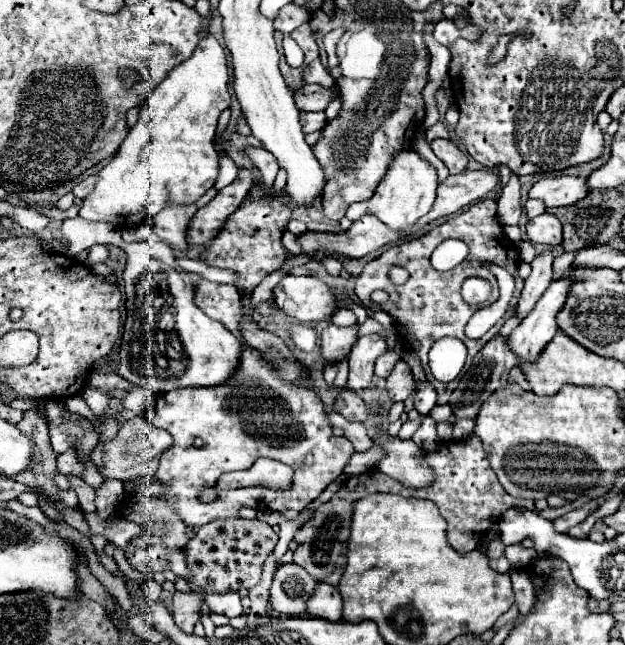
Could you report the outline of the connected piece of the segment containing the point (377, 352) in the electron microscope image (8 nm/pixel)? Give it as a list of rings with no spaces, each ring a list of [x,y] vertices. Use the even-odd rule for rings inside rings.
[[[374,333],[364,335],[356,341],[356,345],[350,351],[350,377],[348,387],[350,389],[362,389],[368,387],[374,375],[374,361],[388,351],[386,337]]]

